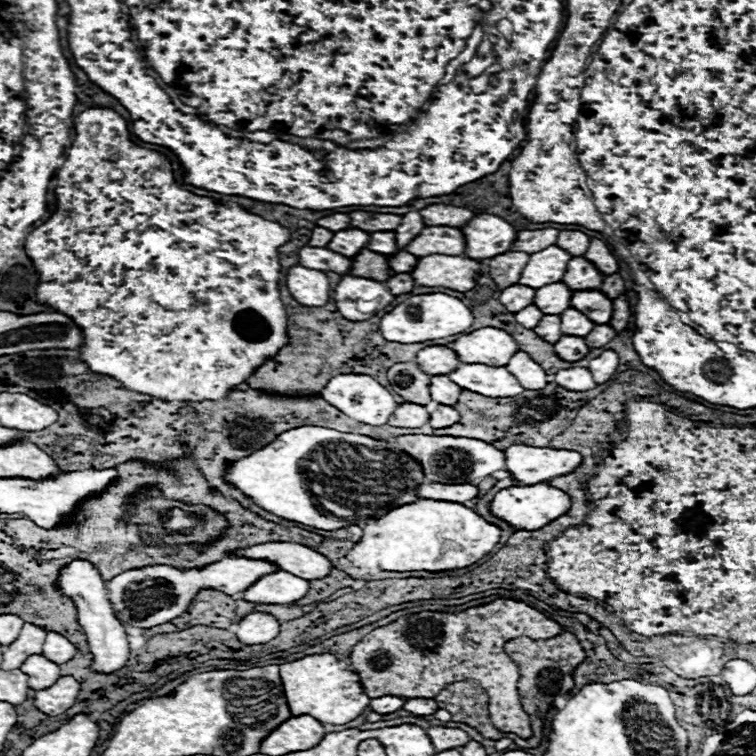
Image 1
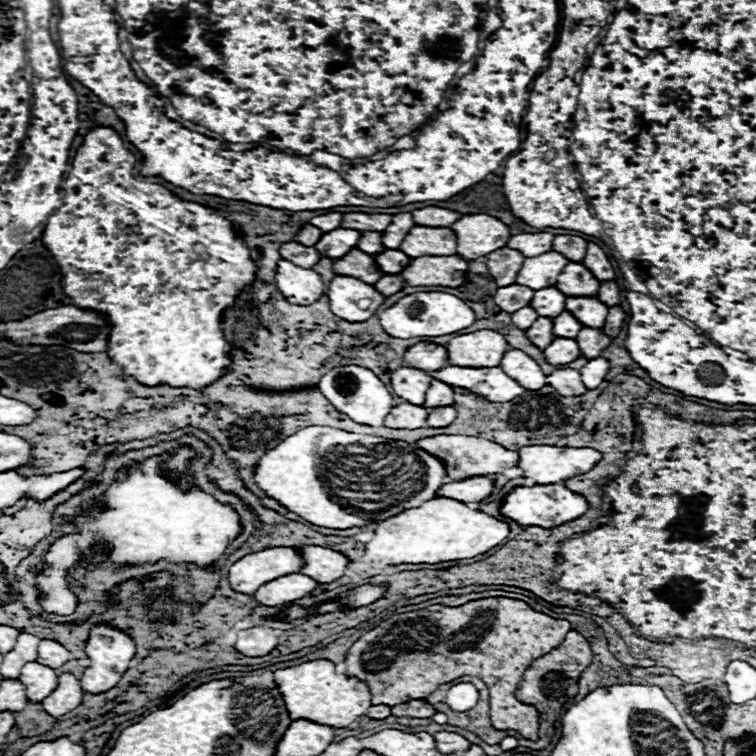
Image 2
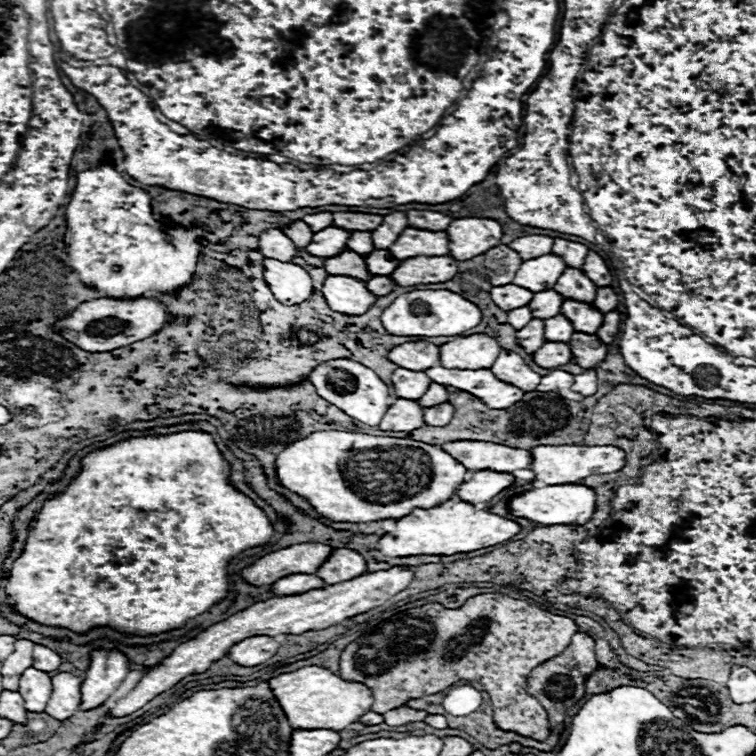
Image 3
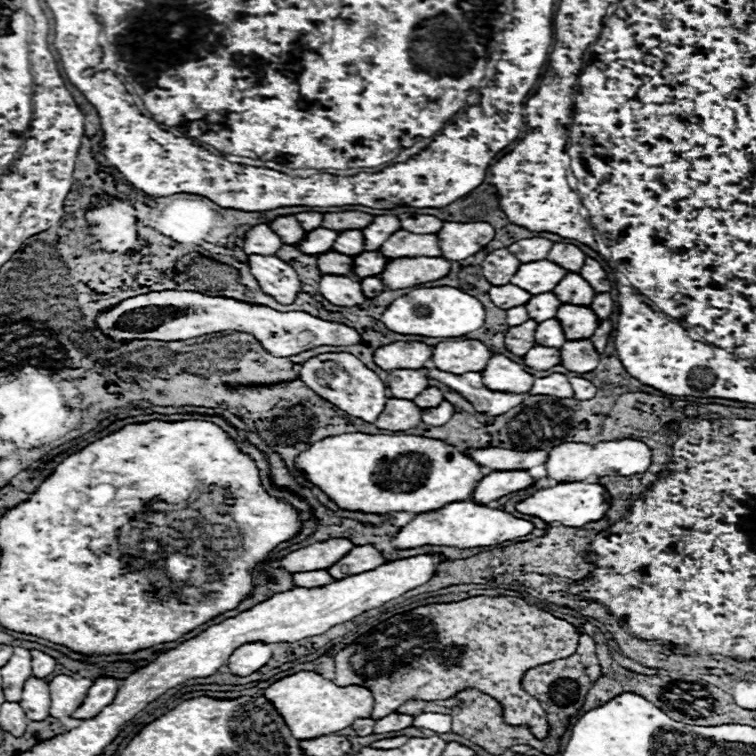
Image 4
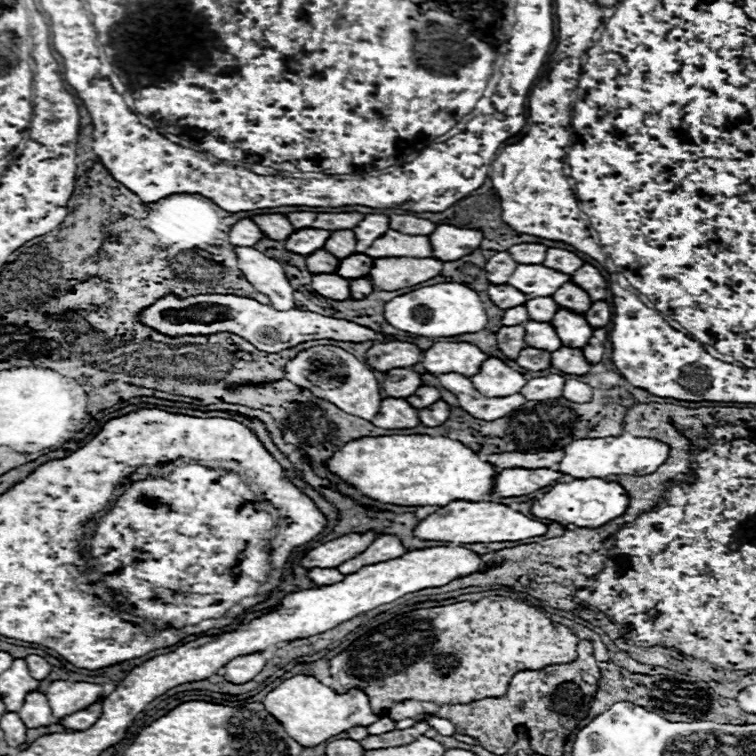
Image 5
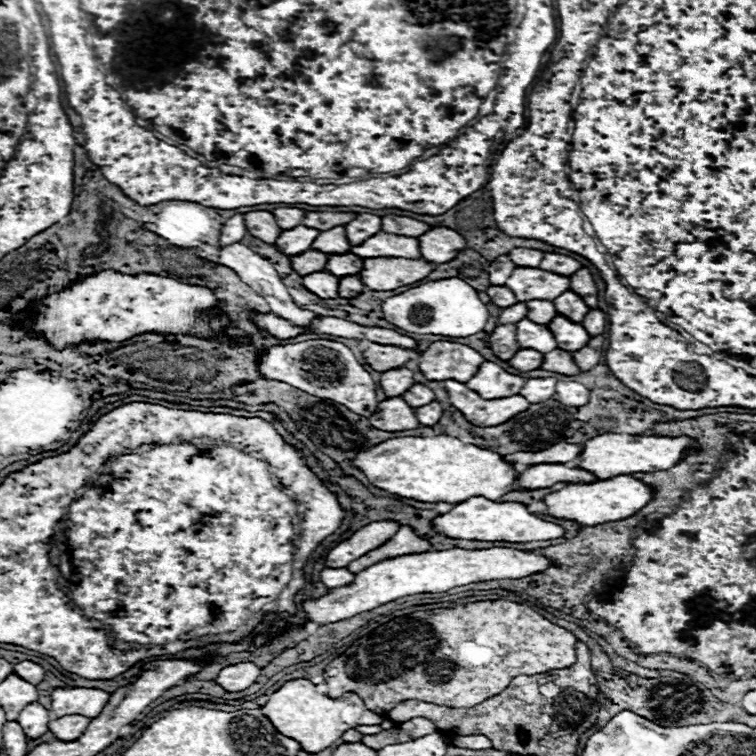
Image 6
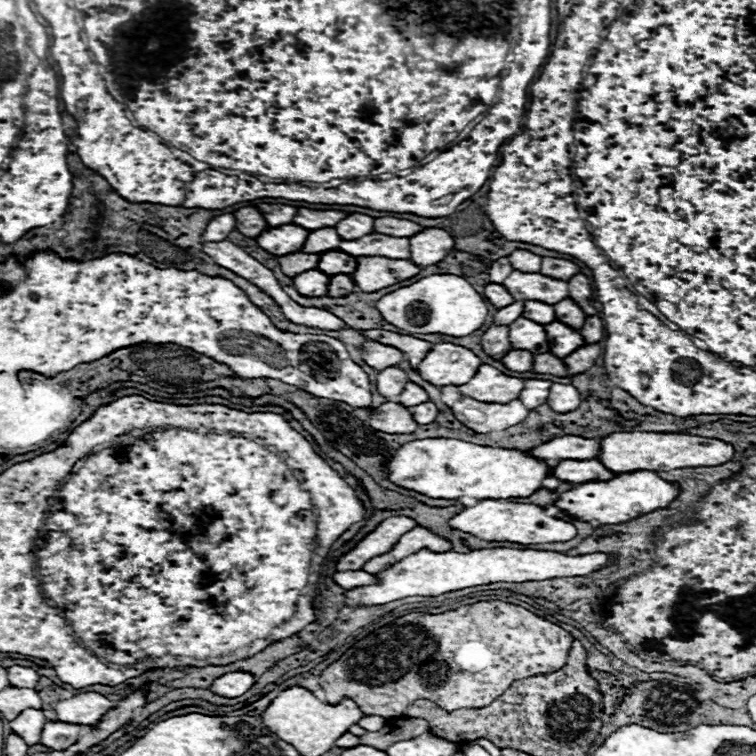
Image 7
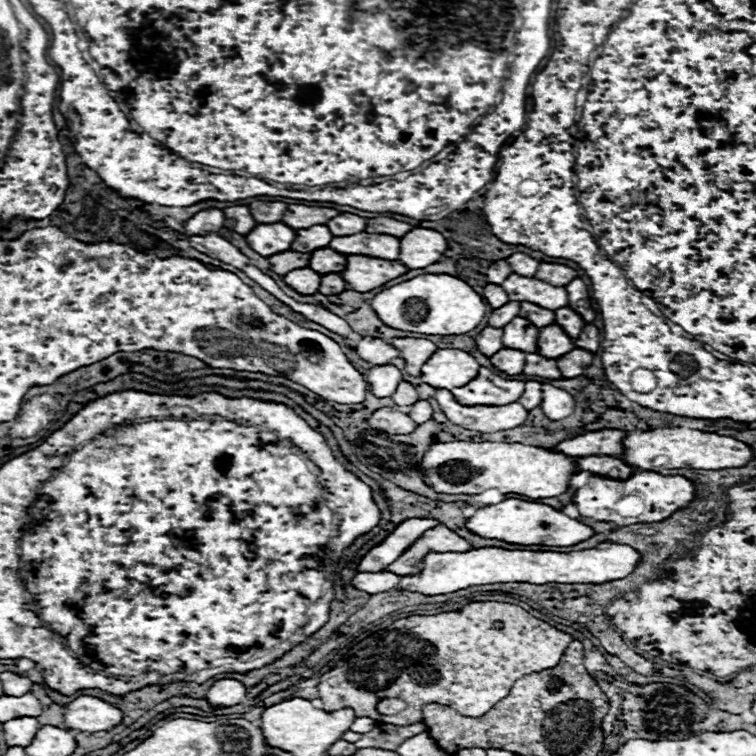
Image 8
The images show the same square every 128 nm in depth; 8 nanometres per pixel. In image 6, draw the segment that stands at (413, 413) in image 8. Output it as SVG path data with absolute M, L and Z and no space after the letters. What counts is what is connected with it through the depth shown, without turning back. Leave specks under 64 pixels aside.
M434 402L434 404L426 404L426 406L418 408L418 410L416 410L416 416L418 416L418 420L420 420L422 426L434 426L434 424L440 422L442 412L444 412L442 404Z

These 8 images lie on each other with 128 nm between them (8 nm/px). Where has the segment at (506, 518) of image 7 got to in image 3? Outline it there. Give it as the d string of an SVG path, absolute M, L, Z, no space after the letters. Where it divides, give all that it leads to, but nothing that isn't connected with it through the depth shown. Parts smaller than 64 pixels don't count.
M458 498L438 504L434 508L416 508L408 516L396 520L396 528L378 540L378 552L388 558L402 556L452 556L460 552L474 552L480 548L496 546L520 532L520 526L512 520L490 514L488 510L476 510L472 504Z

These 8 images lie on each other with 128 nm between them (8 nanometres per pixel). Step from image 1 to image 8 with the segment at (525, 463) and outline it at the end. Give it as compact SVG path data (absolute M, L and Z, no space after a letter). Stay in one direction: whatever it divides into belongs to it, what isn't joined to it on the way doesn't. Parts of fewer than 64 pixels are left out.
M658 428L650 432L632 432L624 440L626 452L622 452L622 460L642 470L670 470L670 468L698 468L698 470L720 470L720 468L738 468L752 460L752 450L744 442L718 436L712 432L700 432L692 428Z

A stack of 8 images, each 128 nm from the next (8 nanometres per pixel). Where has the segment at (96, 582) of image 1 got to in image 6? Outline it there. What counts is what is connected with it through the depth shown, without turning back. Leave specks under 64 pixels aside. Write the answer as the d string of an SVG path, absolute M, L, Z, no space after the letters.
M72 714L72 716L62 716L62 718L52 720L48 724L48 728L50 728L50 732L54 732L54 736L58 740L76 740L78 736L82 736L82 732L88 728L88 724L90 724L90 718Z

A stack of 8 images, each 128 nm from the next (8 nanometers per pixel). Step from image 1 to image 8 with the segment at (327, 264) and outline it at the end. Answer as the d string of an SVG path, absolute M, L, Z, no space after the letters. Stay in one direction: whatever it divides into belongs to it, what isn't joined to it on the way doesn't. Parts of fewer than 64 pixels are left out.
M216 208L202 210L194 218L190 218L184 228L186 228L186 234L188 236L192 236L192 234L206 236L206 234L214 234L220 228L224 228L224 220L226 218L224 218L224 212L222 210L216 210Z

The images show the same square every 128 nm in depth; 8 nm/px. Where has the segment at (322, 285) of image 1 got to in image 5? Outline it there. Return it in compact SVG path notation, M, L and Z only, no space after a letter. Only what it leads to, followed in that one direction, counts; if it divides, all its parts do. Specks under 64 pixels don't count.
M236 248L238 268L246 274L248 282L272 302L272 308L294 308L292 286L284 274L284 268L274 258L264 256L256 248Z

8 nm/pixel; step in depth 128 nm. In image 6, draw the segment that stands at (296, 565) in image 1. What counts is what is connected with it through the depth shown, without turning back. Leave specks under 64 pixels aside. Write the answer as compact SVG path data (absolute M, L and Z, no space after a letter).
M402 526L400 532L396 532L386 544L374 548L366 556L360 556L358 560L350 562L348 568L350 568L350 572L360 572L360 570L384 560L384 558L394 558L394 556L402 556L402 554L414 554L414 552L428 552L428 550L432 550L432 546L426 540L416 536L412 528Z

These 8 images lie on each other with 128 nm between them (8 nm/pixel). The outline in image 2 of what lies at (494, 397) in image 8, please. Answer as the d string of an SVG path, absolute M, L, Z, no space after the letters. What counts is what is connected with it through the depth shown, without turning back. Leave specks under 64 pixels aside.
M510 348L502 362L500 368L514 380L518 380L518 384L522 384L522 388L526 390L534 390L534 388L542 388L546 386L546 374L542 372L540 364L536 360L532 360L526 352L522 350L514 350Z

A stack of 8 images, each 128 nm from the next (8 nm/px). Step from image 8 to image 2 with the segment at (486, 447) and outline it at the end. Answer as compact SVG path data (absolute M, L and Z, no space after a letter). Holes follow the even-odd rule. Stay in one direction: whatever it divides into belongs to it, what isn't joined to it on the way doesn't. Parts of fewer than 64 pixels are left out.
M308 426L294 436L286 436L258 460L254 482L262 492L306 522L346 530L382 522L434 498L434 492L444 482L444 466L438 458L408 442L352 434L330 426ZM362 502L374 502L374 512L360 510L358 504Z

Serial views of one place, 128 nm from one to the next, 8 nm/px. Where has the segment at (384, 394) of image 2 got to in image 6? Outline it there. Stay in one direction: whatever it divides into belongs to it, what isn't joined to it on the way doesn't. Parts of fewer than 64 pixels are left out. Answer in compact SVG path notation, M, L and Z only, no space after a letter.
M308 340L298 344L274 346L266 360L260 362L260 370L266 378L286 382L298 390L314 394L322 400L334 400L346 406L350 412L370 418L376 412L376 382L364 370L364 366L354 358L352 350L340 342L332 340Z

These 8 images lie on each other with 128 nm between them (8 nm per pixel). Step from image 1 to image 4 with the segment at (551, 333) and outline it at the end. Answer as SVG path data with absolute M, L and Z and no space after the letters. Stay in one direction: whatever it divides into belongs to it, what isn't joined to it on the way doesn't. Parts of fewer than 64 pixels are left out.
M526 320L524 324L510 328L506 332L506 346L508 346L508 350L518 354L518 356L524 356L530 348L534 348L536 346L536 340L534 340L536 326L538 326L538 322Z

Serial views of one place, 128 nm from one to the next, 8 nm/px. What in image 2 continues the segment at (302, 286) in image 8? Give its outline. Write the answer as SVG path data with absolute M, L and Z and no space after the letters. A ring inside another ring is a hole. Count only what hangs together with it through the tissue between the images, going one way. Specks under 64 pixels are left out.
M336 276L328 286L328 298L330 298L330 310L348 320L348 322L364 322L370 316L376 314L378 306L386 300L384 294L380 294L372 284L366 284L358 278L350 280L350 276ZM358 300L372 300L368 310L358 308Z

